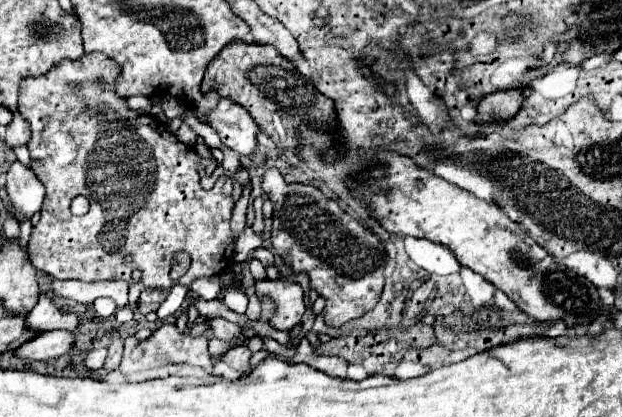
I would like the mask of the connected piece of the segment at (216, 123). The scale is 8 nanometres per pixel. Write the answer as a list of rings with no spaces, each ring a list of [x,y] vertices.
[[[222,97],[214,117],[212,117],[212,127],[218,131],[222,143],[240,155],[252,155],[256,151],[256,131],[258,125],[252,119],[246,109],[230,97]]]

